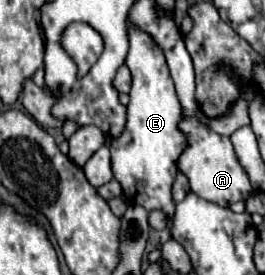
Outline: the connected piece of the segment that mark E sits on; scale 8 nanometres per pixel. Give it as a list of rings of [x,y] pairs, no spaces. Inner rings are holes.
[[[129,27],[129,55],[127,67],[133,75],[131,101],[127,105],[127,125],[125,131],[111,141],[111,169],[113,177],[123,185],[123,193],[135,205],[143,205],[147,211],[163,209],[167,219],[175,215],[175,201],[171,197],[171,187],[177,175],[177,161],[187,139],[179,129],[183,117],[183,107],[179,105],[175,85],[171,81],[165,57],[157,43],[137,27]]]

